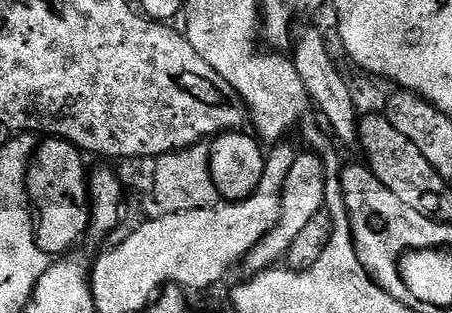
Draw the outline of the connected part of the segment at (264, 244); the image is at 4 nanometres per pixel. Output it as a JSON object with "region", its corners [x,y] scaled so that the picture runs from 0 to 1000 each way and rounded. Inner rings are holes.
{"region":[[[662,489],[646,524],[646,550],[637,550],[637,575],[628,575],[628,613],[624,617],[624,693],[615,700],[615,719],[606,722],[560,786],[540,827],[540,850],[553,869],[595,863],[606,837],[631,815],[639,783],[646,780],[664,735],[681,722],[686,709],[706,693],[704,668],[712,658],[712,639],[721,626],[721,543],[701,489]]]}

